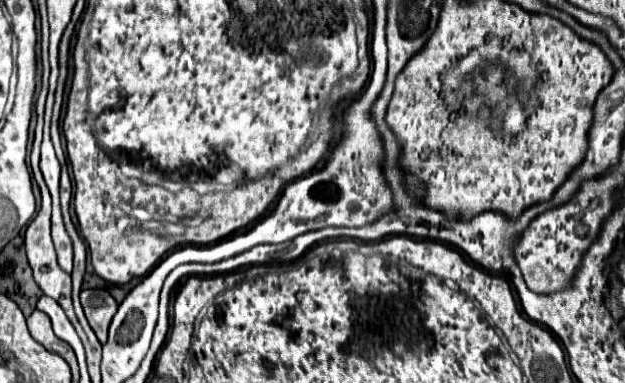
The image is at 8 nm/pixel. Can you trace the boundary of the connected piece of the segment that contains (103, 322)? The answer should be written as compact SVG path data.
M94 288L94 290L82 290L80 302L84 306L86 316L90 318L90 326L96 332L98 340L104 344L108 338L108 326L112 316L118 310L116 300L110 296L106 288Z

